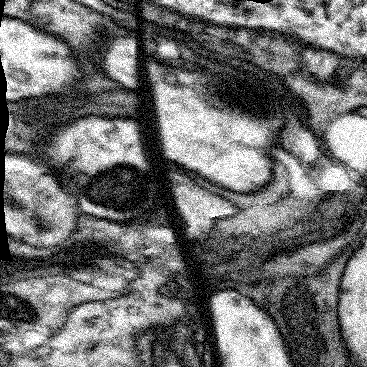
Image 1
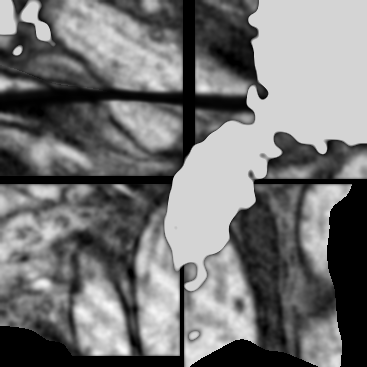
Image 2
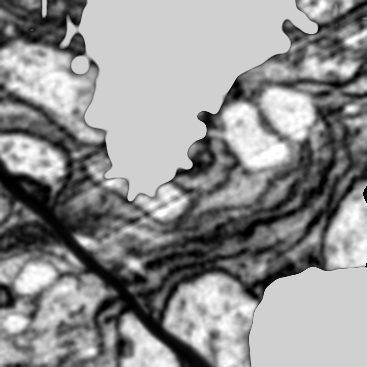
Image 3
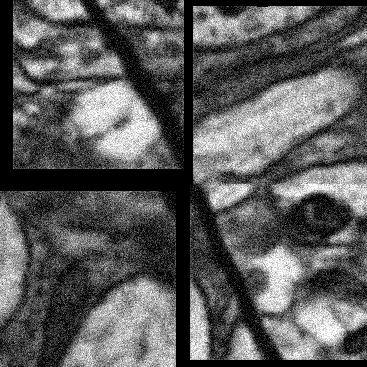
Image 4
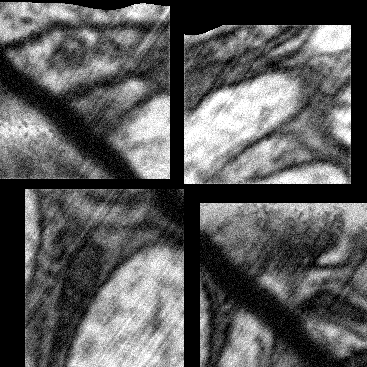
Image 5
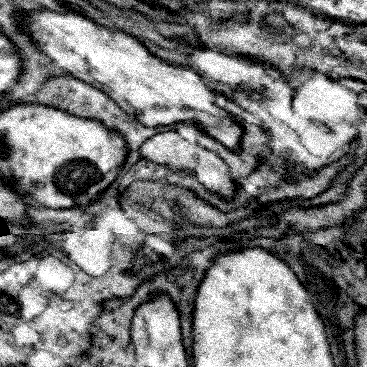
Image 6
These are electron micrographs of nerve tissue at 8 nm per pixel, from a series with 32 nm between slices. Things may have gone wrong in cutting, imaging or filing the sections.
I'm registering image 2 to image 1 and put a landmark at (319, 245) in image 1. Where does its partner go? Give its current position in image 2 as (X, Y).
(301, 169)

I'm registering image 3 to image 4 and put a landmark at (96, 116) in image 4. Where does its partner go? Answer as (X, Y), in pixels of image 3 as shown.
(289, 118)

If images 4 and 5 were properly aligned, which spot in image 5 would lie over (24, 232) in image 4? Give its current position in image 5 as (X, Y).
(37, 211)

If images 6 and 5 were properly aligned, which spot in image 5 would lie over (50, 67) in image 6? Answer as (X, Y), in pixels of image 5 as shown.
(299, 121)

